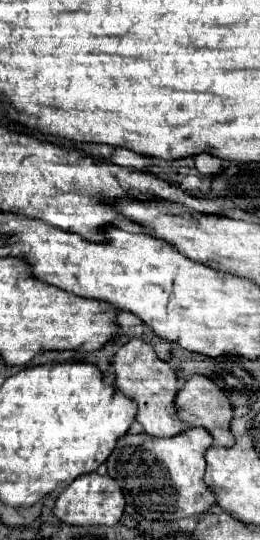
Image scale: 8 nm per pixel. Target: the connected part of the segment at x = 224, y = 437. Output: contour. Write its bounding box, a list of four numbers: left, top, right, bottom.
[175,375,235,447]

